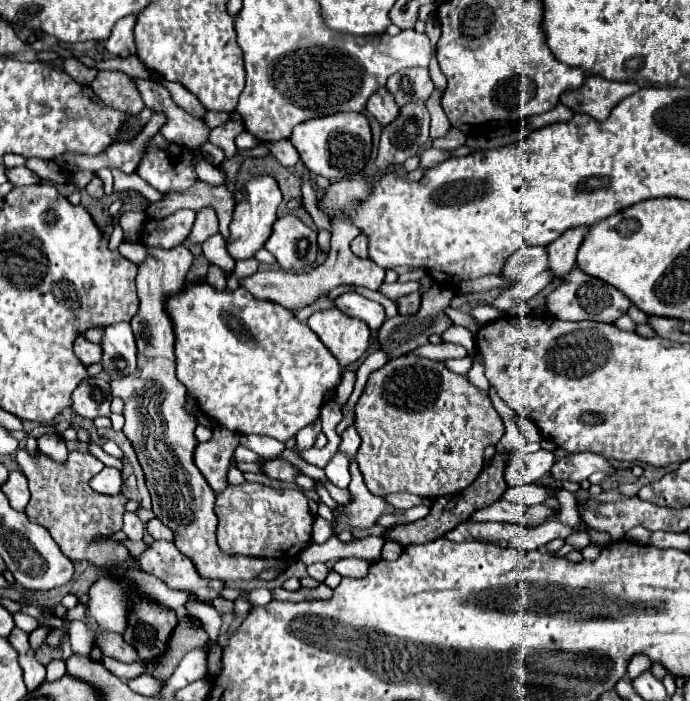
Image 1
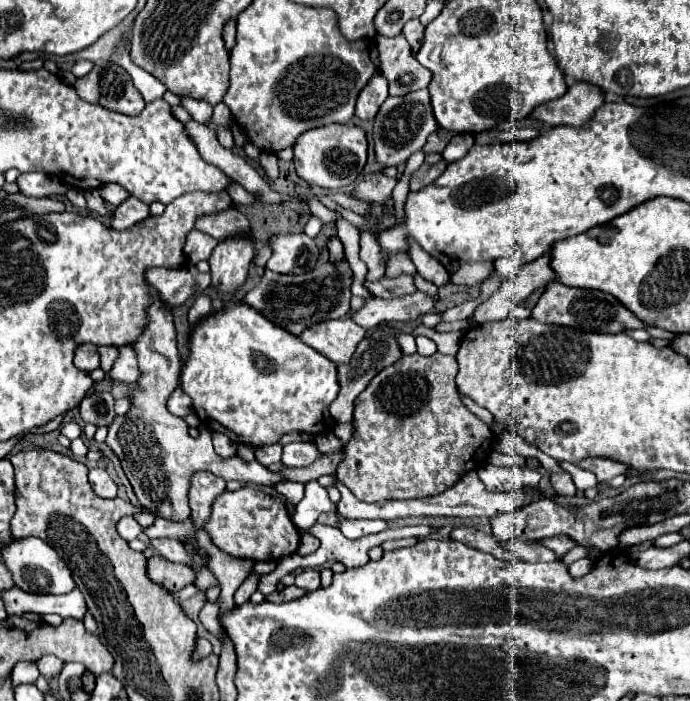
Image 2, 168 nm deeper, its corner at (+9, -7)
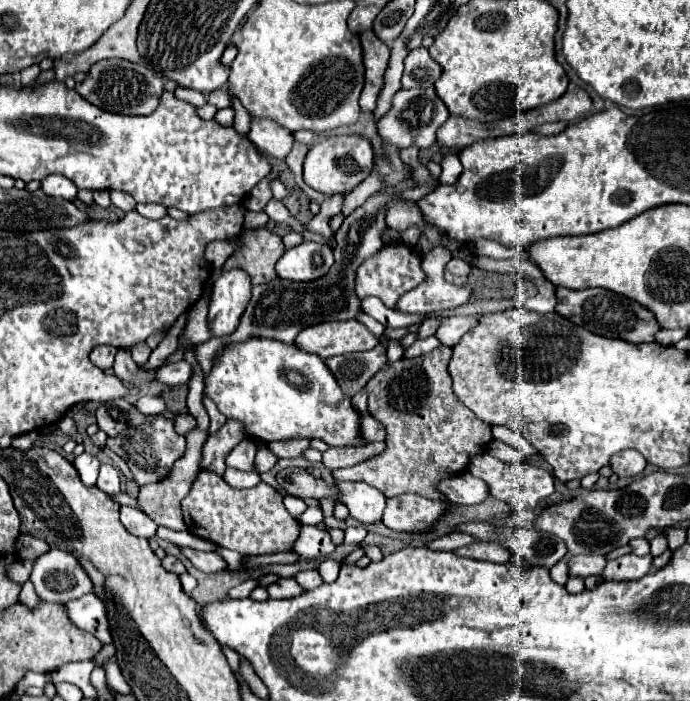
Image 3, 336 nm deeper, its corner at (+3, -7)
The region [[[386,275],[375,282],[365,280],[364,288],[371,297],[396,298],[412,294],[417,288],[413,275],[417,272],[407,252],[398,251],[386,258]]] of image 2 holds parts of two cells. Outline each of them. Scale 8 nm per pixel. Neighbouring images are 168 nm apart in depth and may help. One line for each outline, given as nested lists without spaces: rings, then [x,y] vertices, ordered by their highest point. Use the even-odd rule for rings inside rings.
[[[398,251],[394,255],[390,255],[389,258],[386,258],[385,265],[385,272],[388,277],[402,274],[414,275],[417,272],[410,255],[403,251]]]
[[[386,274],[375,282],[365,280],[363,283],[371,297],[383,299],[412,294],[417,289],[413,275],[409,274],[395,275],[395,277],[388,277]]]

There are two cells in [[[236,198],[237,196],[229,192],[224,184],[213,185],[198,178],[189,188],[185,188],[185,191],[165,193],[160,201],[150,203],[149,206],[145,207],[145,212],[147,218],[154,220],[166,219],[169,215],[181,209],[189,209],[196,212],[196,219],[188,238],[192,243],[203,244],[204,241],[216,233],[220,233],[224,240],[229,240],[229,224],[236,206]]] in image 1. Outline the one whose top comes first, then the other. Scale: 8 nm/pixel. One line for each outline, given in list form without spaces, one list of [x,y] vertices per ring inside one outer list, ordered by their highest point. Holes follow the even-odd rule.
[[[198,178],[189,188],[185,188],[185,191],[165,193],[160,201],[145,207],[145,212],[147,218],[162,220],[181,209],[196,212],[202,207],[213,207],[217,213],[220,234],[224,240],[229,240],[229,224],[236,206],[236,198],[224,184],[213,185]]]
[[[202,207],[196,211],[196,219],[188,238],[192,243],[201,243],[220,233],[217,213],[213,207]]]

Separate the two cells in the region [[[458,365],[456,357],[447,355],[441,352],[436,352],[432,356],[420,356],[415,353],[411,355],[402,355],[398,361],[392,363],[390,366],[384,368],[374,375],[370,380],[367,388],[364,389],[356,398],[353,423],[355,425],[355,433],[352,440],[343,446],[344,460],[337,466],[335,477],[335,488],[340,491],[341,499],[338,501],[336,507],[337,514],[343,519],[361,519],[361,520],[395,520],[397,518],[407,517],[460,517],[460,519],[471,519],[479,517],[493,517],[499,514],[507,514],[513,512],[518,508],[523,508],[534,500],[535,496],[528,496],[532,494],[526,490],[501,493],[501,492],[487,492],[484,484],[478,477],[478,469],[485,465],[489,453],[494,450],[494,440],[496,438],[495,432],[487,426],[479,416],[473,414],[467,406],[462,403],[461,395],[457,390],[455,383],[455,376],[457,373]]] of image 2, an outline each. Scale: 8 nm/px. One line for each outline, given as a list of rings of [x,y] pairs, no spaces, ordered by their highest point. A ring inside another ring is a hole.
[[[441,352],[432,356],[415,353],[402,355],[398,361],[374,375],[367,388],[356,398],[352,440],[343,446],[344,460],[337,466],[335,479],[358,498],[367,503],[391,500],[408,500],[440,495],[464,474],[485,465],[489,453],[494,450],[495,432],[479,416],[462,403],[455,376],[458,365],[456,357]]]
[[[477,471],[467,472],[455,486],[449,488],[440,495],[427,498],[417,498],[408,500],[391,500],[380,503],[362,502],[344,486],[343,482],[335,479],[335,488],[340,491],[341,499],[336,507],[337,514],[343,519],[361,519],[361,520],[395,520],[397,518],[407,517],[460,517],[460,519],[471,519],[479,517],[493,517],[499,514],[507,514],[518,508],[523,508],[534,500],[535,496],[526,490],[501,493],[487,492],[484,484],[480,481]]]

